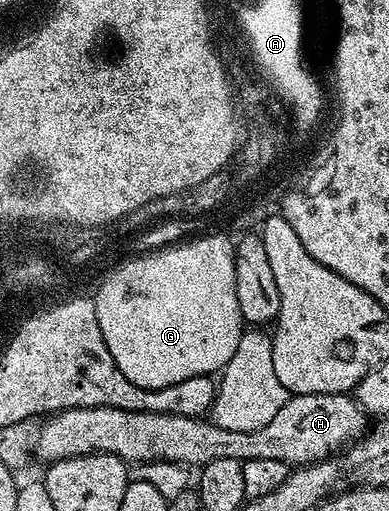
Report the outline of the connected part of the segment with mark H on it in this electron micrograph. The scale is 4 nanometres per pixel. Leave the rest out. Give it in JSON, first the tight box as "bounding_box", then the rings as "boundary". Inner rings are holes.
{"bounding_box":[34,393,370,468],"boundary":[[[351,393],[291,395],[282,408],[278,409],[278,414],[270,424],[254,431],[231,431],[216,426],[211,420],[203,422],[204,420],[203,417],[190,414],[165,414],[151,408],[125,408],[120,404],[79,406],[73,410],[59,411],[41,425],[34,454],[39,461],[41,458],[44,464],[87,454],[117,454],[123,462],[129,464],[174,462],[185,468],[202,468],[210,460],[238,460],[243,463],[250,460],[282,460],[290,468],[299,468],[340,453],[366,433],[370,422],[369,415],[365,414]]]}

